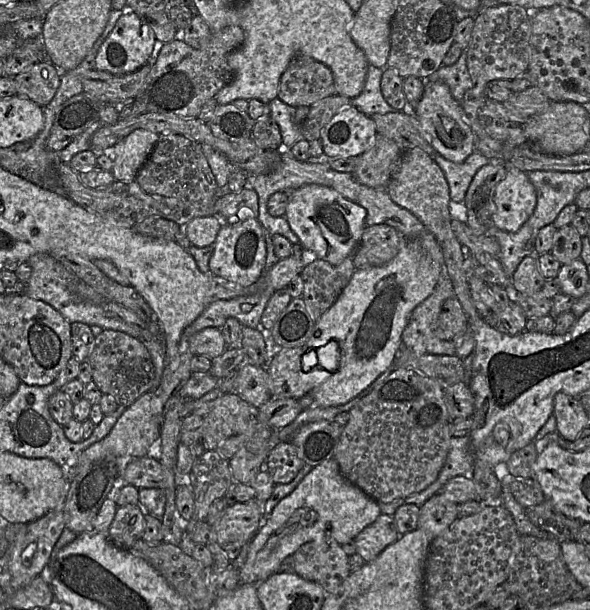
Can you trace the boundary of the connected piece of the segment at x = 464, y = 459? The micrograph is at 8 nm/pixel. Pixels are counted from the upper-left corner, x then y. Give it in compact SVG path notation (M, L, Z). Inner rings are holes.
M469 435L452 437L445 464L437 479L423 491L406 497L404 502L421 507L431 496L438 493L449 480L456 476L472 474L473 470L474 456Z

